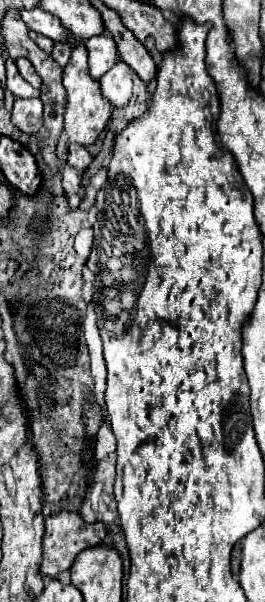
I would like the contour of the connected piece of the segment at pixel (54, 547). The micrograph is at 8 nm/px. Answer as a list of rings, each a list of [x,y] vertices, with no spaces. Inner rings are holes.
[[[58,512],[58,514],[52,514],[50,518],[44,520],[44,526],[46,526],[46,532],[44,532],[44,542],[42,542],[44,556],[42,556],[40,574],[48,576],[48,578],[56,578],[58,572],[68,570],[82,550],[86,550],[90,546],[102,544],[104,536],[106,536],[106,530],[104,530],[102,524],[86,524],[80,518],[80,514],[76,514],[76,512]]]

